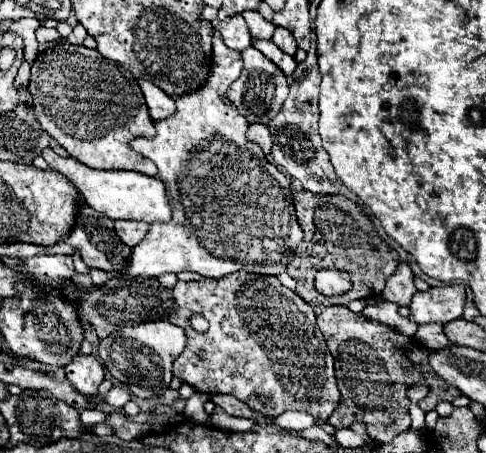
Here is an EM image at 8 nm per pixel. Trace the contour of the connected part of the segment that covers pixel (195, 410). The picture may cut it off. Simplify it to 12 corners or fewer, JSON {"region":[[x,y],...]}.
{"region":[[204,393],[186,399],[184,417],[200,425],[210,425],[210,415],[204,411]]}

